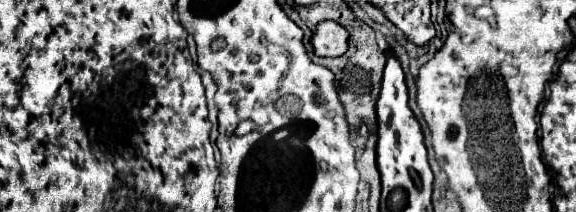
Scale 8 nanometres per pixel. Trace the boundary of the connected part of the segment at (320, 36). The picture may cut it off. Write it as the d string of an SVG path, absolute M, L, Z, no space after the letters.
M326 20L318 24L312 36L312 44L318 56L342 56L348 50L348 32L342 24Z

